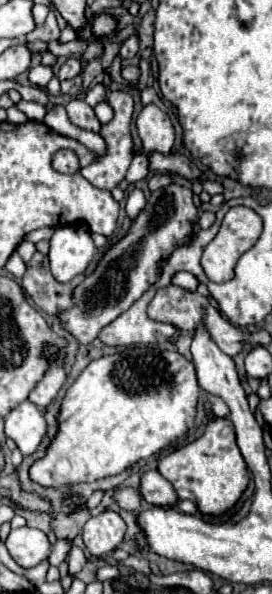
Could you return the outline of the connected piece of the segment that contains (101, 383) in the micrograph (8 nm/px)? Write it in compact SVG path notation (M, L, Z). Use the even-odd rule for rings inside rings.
M142 346L124 350L122 354L116 352L112 356L92 360L76 378L76 382L66 390L56 418L58 432L46 448L44 456L34 460L28 476L32 482L44 488L64 488L120 474L138 460L156 454L172 440L182 436L194 424L198 396L200 386L196 382L194 364L178 352Z

